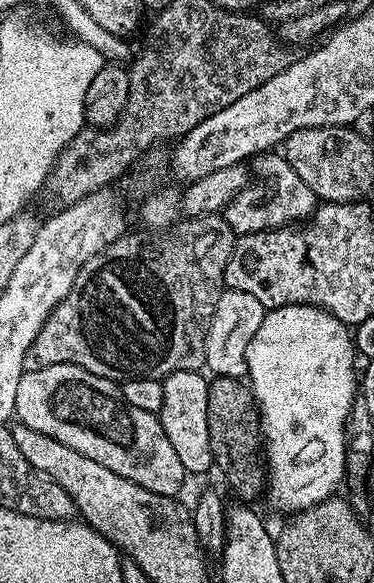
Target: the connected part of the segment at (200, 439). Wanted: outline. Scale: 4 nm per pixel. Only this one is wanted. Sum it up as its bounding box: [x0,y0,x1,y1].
[158,370,214,476]

